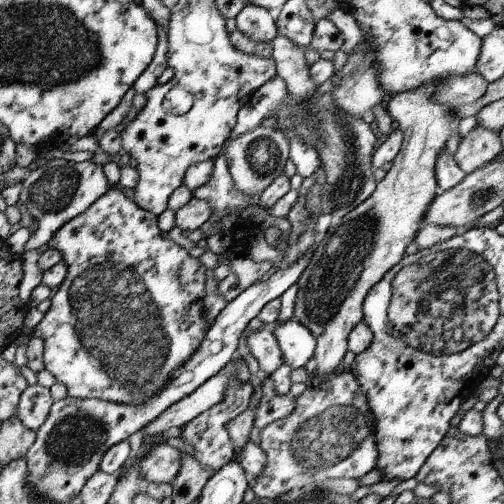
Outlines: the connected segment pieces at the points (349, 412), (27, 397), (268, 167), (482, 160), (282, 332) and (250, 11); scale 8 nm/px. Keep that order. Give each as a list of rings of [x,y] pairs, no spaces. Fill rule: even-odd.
[[[340,372],[328,376],[324,382],[314,379],[308,388],[294,398],[296,406],[290,416],[276,420],[260,430],[260,449],[266,454],[266,466],[260,476],[249,478],[248,484],[258,498],[281,499],[292,491],[298,493],[302,488],[334,479],[360,479],[376,468],[380,460],[378,440],[376,440],[376,418],[370,412],[366,394],[362,392],[356,376],[351,372]]]
[[[28,385],[19,398],[17,417],[27,429],[38,431],[54,403],[48,387]]]
[[[258,125],[248,132],[229,138],[223,147],[223,157],[227,160],[236,190],[244,196],[260,197],[280,174],[284,174],[286,160],[289,158],[289,140],[276,128]]]
[[[476,126],[461,138],[453,157],[460,169],[468,175],[492,163],[502,148],[496,131]]]
[[[294,318],[284,322],[283,325],[272,324],[269,328],[278,342],[284,365],[288,364],[292,370],[295,370],[300,366],[306,366],[314,357],[316,350],[314,336]]]
[[[246,5],[235,19],[237,29],[254,42],[271,43],[277,37],[275,12]]]

